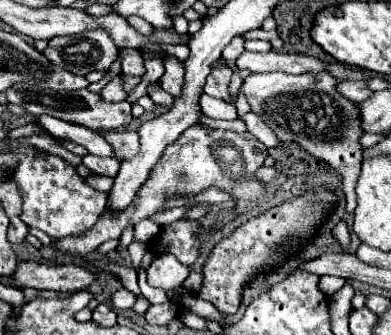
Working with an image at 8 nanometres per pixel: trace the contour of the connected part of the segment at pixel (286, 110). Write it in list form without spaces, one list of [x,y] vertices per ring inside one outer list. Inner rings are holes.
[[[254,73],[248,75],[240,87],[246,95],[252,113],[262,117],[280,141],[296,141],[310,155],[326,161],[340,175],[344,175],[346,211],[354,213],[356,193],[354,185],[360,175],[362,147],[358,143],[360,117],[358,107],[336,93],[336,79],[330,73],[320,75],[286,75],[286,73]]]

